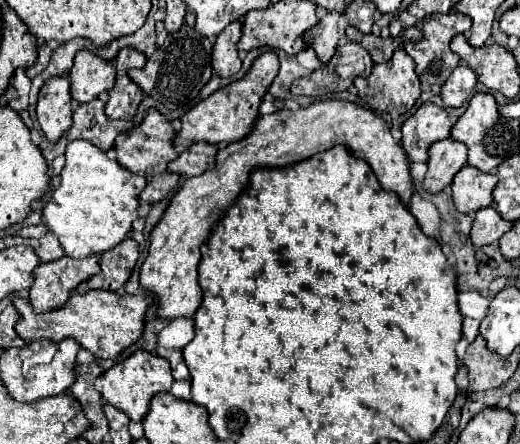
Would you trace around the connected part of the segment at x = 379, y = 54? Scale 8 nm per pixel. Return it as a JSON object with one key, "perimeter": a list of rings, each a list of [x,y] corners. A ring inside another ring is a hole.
{"perimeter":[[[348,27],[346,29],[346,37],[354,43],[360,43],[374,59],[374,63],[384,63],[392,57],[392,53],[396,49],[402,47],[404,39],[402,37],[388,37],[388,39],[380,39],[380,37],[374,37],[374,35],[364,35],[360,31],[356,31],[354,27]]]}

